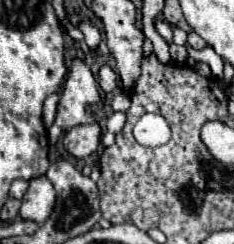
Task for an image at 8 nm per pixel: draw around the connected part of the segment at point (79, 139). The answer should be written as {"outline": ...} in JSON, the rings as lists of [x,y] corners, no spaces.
{"outline":[[[84,124],[68,130],[64,134],[62,144],[74,158],[86,158],[98,152],[100,136],[102,136],[102,128],[98,124]]]}

